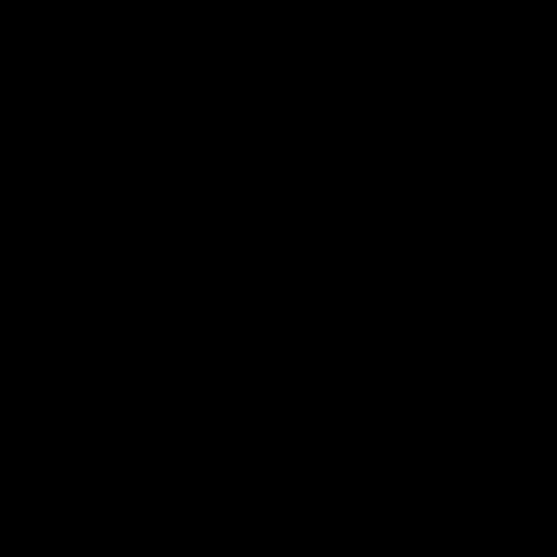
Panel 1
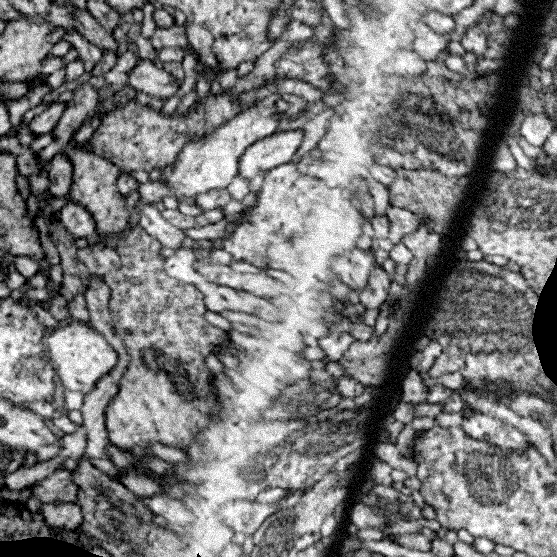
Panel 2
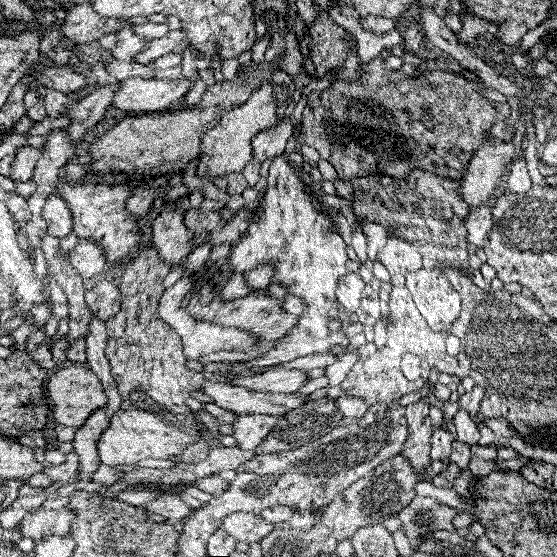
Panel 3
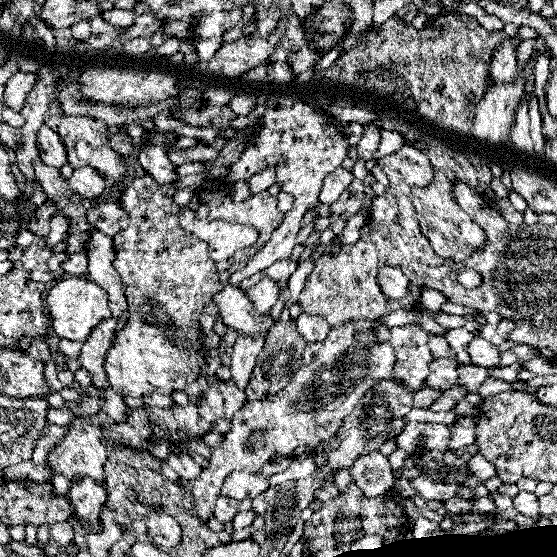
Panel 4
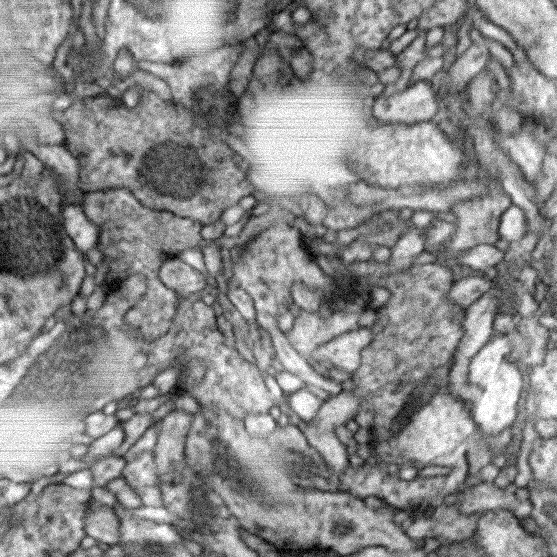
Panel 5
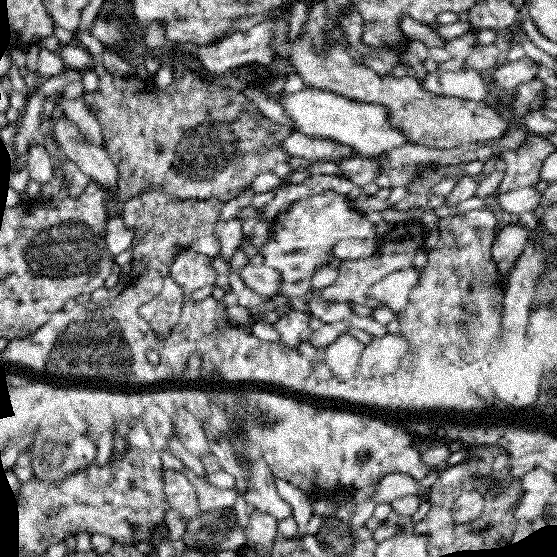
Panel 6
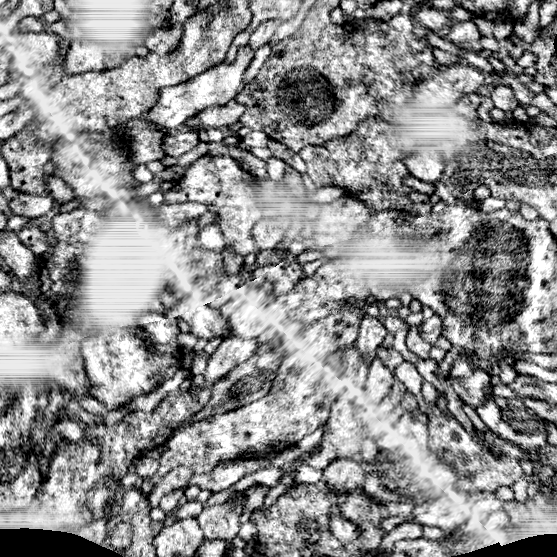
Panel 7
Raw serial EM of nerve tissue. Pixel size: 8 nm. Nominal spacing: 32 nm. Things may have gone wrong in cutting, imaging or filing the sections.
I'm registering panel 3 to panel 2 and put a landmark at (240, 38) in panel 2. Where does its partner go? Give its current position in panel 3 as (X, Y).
(237, 30)

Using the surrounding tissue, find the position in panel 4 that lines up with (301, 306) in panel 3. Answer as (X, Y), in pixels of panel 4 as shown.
(288, 204)

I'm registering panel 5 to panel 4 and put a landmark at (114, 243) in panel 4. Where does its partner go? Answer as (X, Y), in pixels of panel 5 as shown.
(462, 314)

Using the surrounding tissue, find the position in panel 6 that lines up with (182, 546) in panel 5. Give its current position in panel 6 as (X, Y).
(240, 511)

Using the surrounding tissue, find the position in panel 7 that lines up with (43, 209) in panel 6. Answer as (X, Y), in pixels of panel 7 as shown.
(512, 130)

